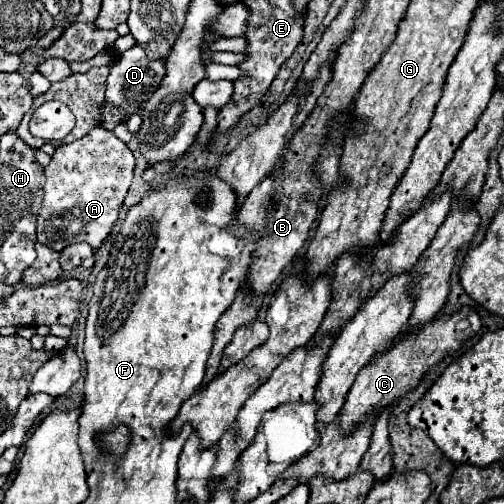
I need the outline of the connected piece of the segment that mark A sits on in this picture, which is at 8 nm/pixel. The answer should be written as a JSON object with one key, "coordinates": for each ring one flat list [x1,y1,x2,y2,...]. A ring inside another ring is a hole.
{"coordinates":[[96,125,86,137,56,147,52,161,44,167,44,199,38,211,38,241,62,251,72,243,86,241,98,249,110,235,122,201,134,177,132,151,108,129]]}

